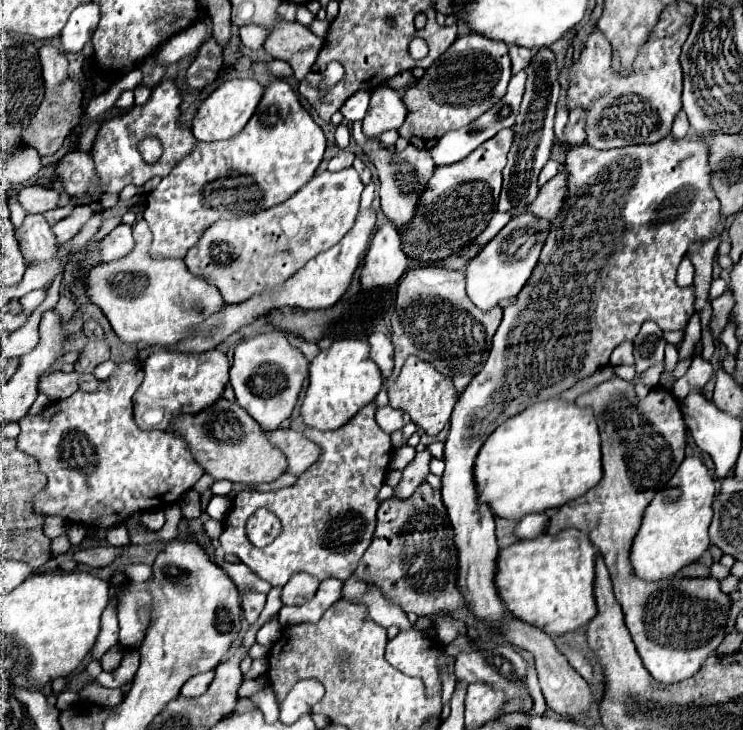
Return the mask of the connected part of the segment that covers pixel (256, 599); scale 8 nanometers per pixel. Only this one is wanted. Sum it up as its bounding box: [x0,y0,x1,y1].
[241,592,265,624]

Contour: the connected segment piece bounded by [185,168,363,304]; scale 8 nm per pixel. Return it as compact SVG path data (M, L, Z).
M345 168L341 172L329 172L329 170L321 172L313 180L309 180L309 184L305 184L305 188L297 192L297 196L291 196L289 200L285 200L285 204L279 204L277 208L269 208L253 216L219 220L217 224L209 226L203 232L201 240L195 244L195 248L187 252L185 264L191 274L217 286L225 304L239 304L265 290L275 290L283 286L285 280L289 280L289 276L301 270L311 258L335 246L345 236L345 232L349 232L359 212L361 192L363 192L363 182L355 172L355 168Z

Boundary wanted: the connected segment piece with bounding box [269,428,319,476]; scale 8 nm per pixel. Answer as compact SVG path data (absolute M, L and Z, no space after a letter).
M283 428L273 430L269 434L269 442L275 448L279 448L287 458L285 474L297 476L305 472L305 468L309 468L309 464L313 464L319 456L319 448L311 440L305 440L305 436L293 430L283 430Z

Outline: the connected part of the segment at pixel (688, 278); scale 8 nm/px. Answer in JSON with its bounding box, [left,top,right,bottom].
[677,256,695,286]

